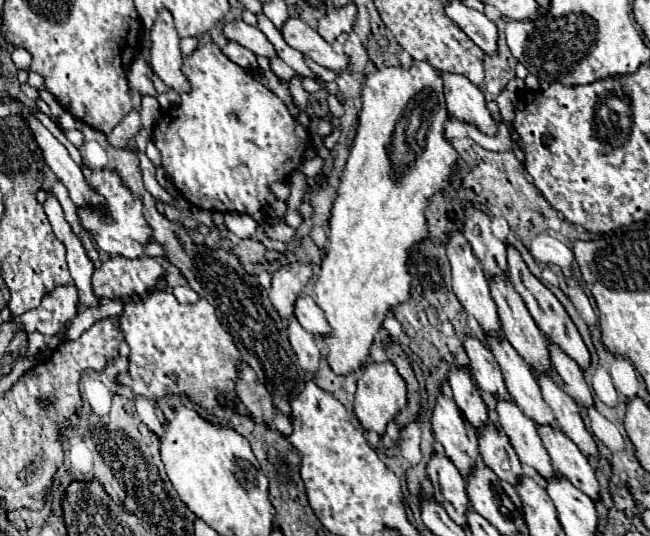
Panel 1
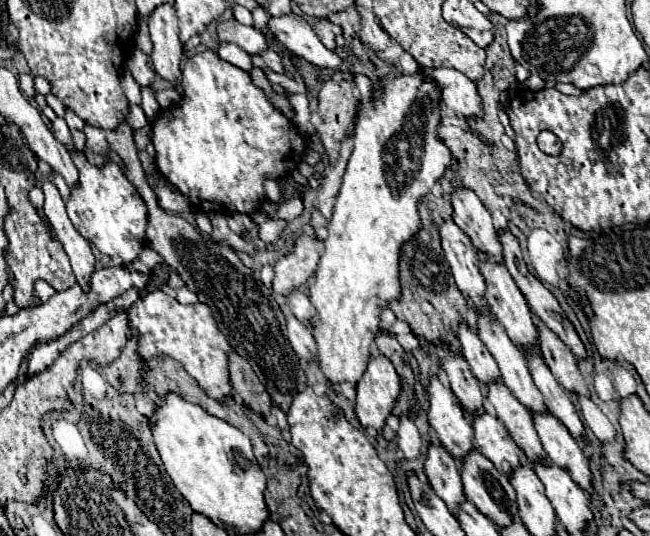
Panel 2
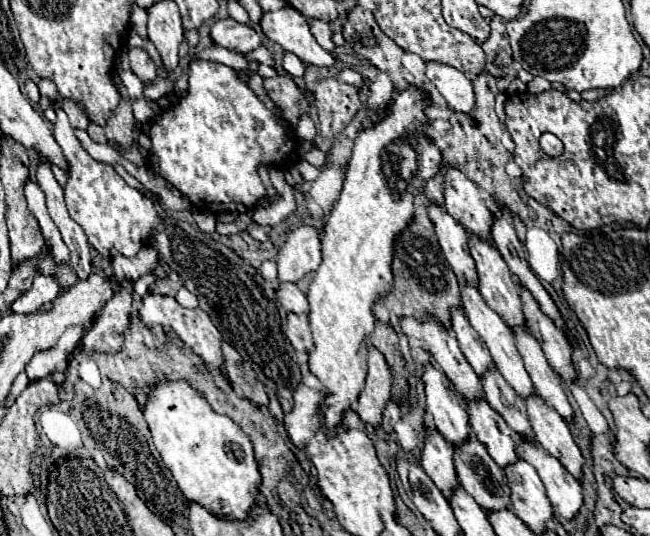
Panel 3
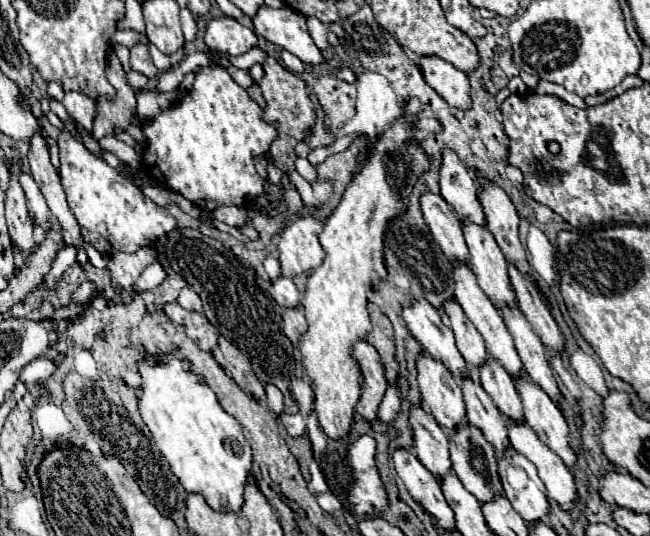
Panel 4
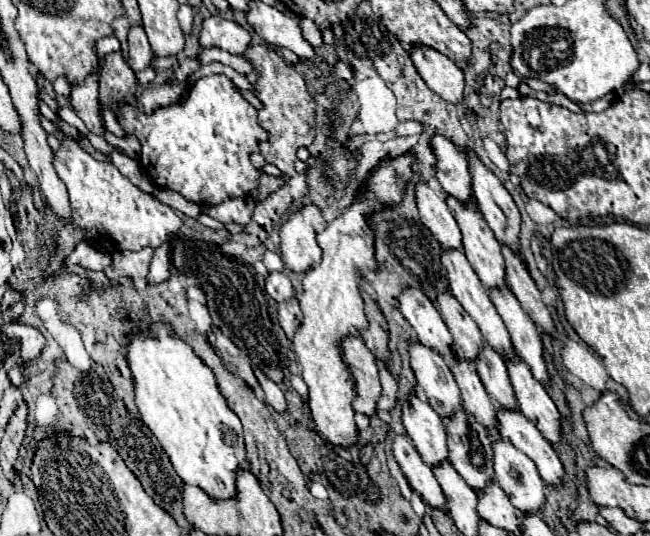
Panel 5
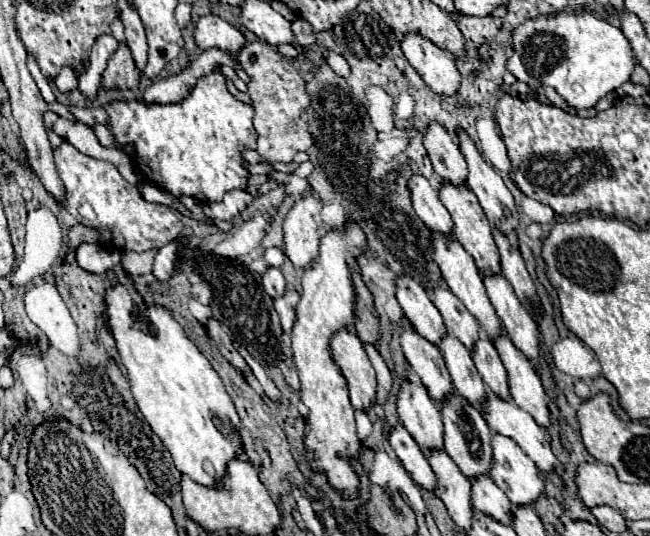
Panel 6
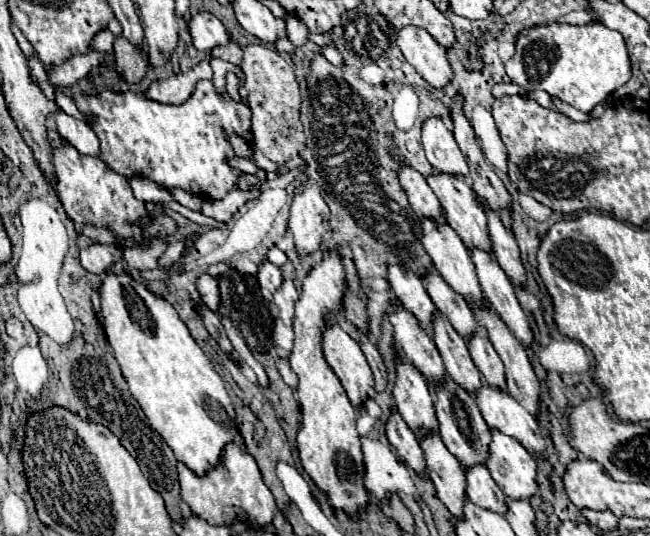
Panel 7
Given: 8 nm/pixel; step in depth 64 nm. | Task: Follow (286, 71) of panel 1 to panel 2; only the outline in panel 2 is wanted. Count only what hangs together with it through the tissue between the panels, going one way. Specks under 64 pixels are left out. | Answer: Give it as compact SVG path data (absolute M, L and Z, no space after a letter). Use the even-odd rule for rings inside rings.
M264 50L260 56L262 56L262 60L268 68L272 68L274 72L284 72L284 64L282 64L280 56L274 50Z

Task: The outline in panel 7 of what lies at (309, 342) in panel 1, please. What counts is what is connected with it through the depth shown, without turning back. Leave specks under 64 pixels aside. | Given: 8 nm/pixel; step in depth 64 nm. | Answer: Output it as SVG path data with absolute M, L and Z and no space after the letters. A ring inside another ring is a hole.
M284 280L282 286L274 292L274 302L276 302L278 310L280 310L280 320L282 320L286 326L292 324L296 300L298 300L298 292L296 292L292 280Z

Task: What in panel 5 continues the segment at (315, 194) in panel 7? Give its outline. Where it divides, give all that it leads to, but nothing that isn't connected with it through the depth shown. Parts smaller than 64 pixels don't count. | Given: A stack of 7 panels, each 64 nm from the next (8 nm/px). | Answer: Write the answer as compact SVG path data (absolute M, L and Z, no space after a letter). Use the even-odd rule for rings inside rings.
M304 204L300 210L290 214L290 218L284 222L284 226L280 228L280 238L282 238L280 254L282 254L284 264L292 272L304 272L320 262L320 246L316 244L316 234L322 232L324 228L326 228L326 222L316 204Z

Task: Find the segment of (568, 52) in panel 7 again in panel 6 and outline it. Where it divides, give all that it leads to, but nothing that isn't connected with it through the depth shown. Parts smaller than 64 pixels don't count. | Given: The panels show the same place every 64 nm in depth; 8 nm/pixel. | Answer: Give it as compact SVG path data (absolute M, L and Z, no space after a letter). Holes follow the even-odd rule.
M586 10L584 16L560 12L556 16L526 20L512 36L514 56L506 62L508 72L530 88L554 88L576 110L594 108L600 98L626 84L634 70L634 56L622 30L606 20L594 18Z

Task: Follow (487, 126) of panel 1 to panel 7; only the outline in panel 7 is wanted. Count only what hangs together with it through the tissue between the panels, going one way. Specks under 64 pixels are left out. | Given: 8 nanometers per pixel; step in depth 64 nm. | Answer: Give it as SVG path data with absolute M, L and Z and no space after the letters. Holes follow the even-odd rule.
M404 26L394 32L396 44L404 58L416 68L416 72L434 88L444 88L452 78L452 68L446 60L446 50L436 40L416 26Z

